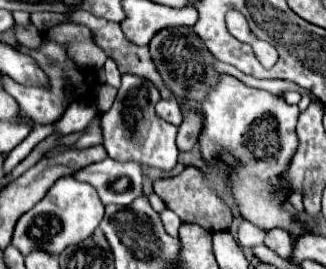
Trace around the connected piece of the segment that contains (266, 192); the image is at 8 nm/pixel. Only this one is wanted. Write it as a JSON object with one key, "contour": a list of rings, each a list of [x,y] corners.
{"contour":[[[225,74],[219,82],[221,84],[211,90],[201,104],[205,112],[205,128],[199,138],[203,158],[211,160],[217,156],[219,148],[227,148],[233,152],[235,158],[241,160],[241,166],[233,168],[233,180],[237,184],[235,198],[241,214],[249,222],[263,230],[279,226],[291,236],[305,234],[305,228],[295,222],[295,216],[281,210],[285,194],[281,192],[281,182],[277,178],[277,174],[287,168],[297,148],[295,124],[299,108],[295,104],[287,104],[277,94],[251,88],[235,76]]]}

